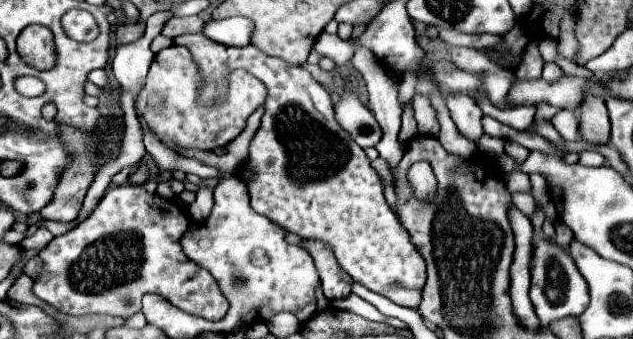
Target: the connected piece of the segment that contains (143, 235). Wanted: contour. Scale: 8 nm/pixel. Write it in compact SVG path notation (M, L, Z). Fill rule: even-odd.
M122 185L110 189L88 219L84 219L72 231L54 237L42 251L40 275L34 281L34 295L60 313L82 317L88 313L102 313L112 317L132 317L142 309L142 297L146 293L164 295L172 305L186 313L218 321L228 311L228 299L220 291L216 279L206 271L188 261L182 251L180 239L188 231L188 213L174 201L146 193L140 185Z

